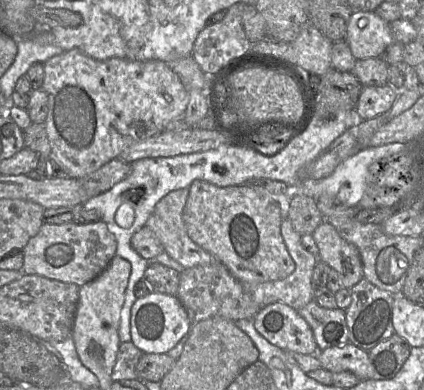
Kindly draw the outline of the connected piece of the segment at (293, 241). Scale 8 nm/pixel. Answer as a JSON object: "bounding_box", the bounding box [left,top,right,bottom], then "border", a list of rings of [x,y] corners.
{"bounding_box":[242,217,320,310],"border":[[[288,217],[282,220],[281,234],[287,250],[295,262],[295,270],[289,276],[281,280],[260,283],[242,283],[242,286],[244,291],[259,305],[260,308],[274,302],[282,302],[298,310],[314,300],[311,279],[314,268],[320,260],[303,246],[301,241],[302,236],[294,230]]]}

